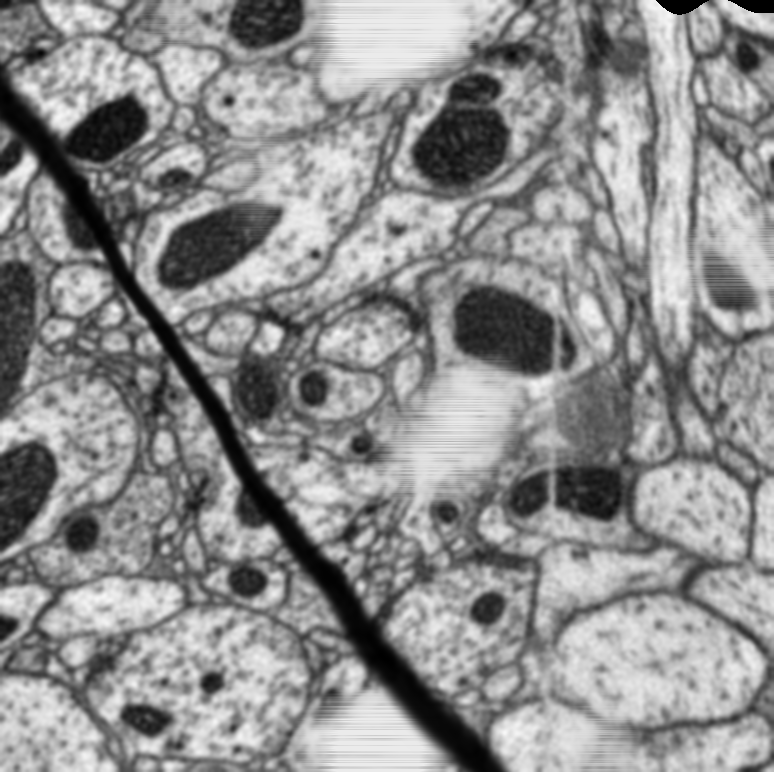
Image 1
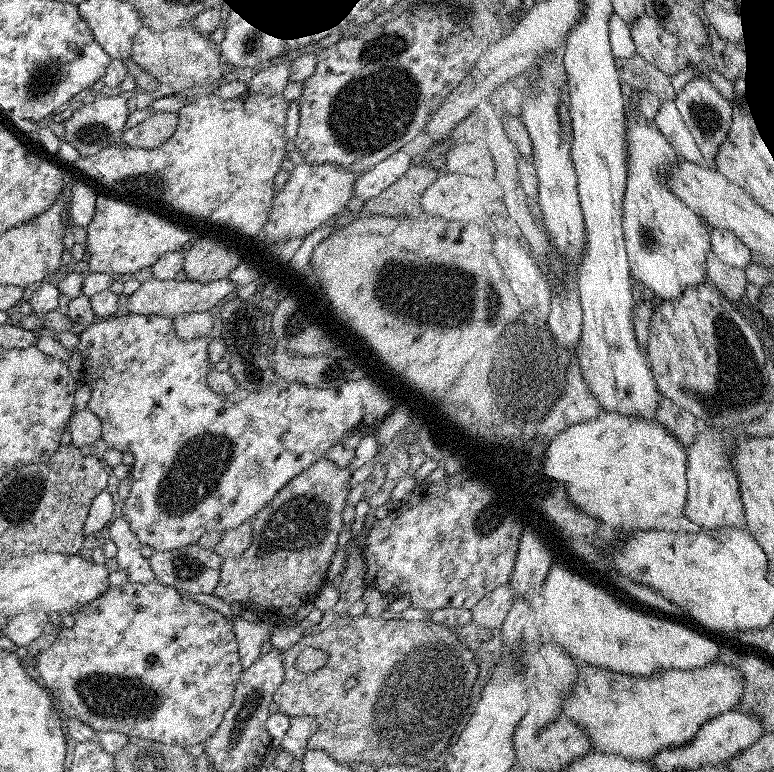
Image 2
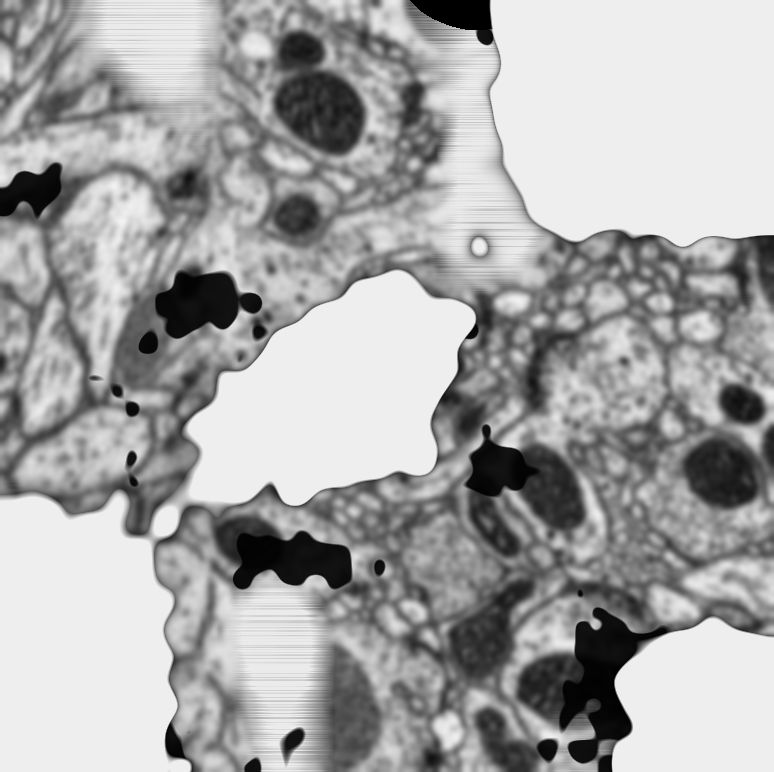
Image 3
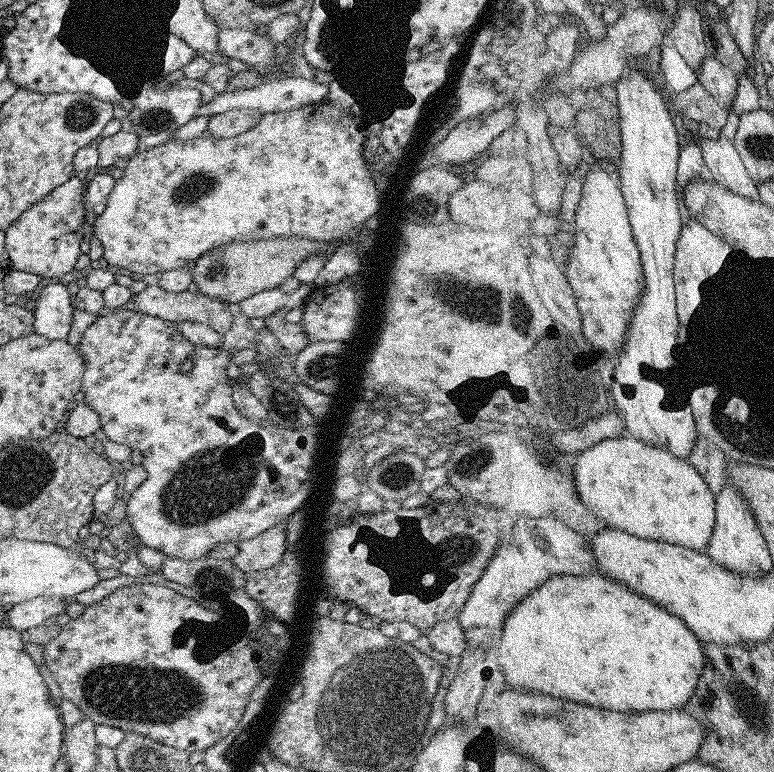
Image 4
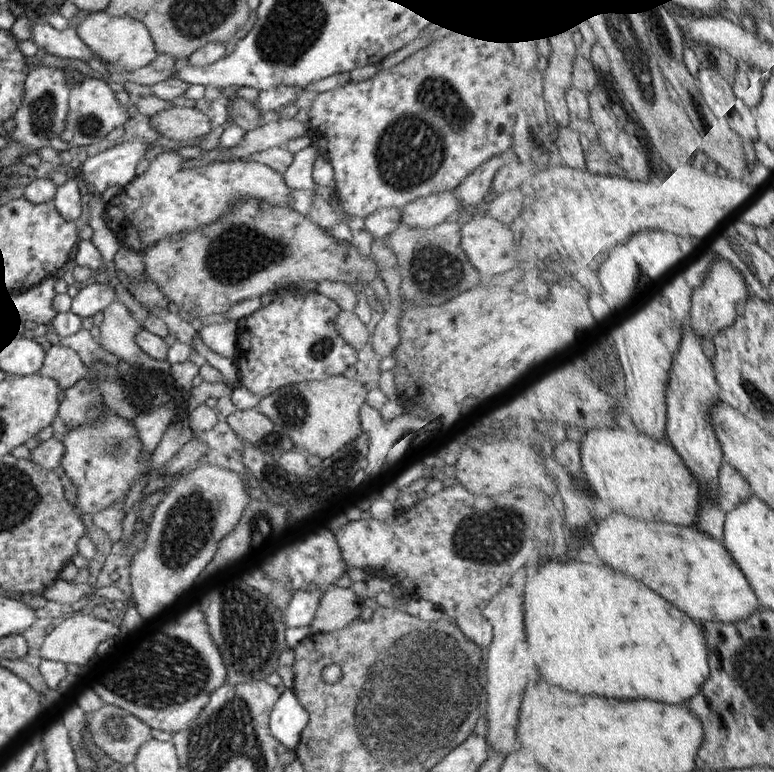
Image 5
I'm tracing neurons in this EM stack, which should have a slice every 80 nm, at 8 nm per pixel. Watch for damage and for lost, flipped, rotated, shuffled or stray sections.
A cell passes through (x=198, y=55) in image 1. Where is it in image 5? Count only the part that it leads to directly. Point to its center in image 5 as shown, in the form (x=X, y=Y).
(x=123, y=44)

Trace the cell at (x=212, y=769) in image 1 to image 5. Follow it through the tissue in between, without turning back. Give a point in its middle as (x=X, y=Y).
(x=117, y=733)

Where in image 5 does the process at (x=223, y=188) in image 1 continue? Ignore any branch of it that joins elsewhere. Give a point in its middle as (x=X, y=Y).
(x=182, y=123)

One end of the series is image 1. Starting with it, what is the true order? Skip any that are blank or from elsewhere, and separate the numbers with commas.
1, 2, 4, 3, 5

